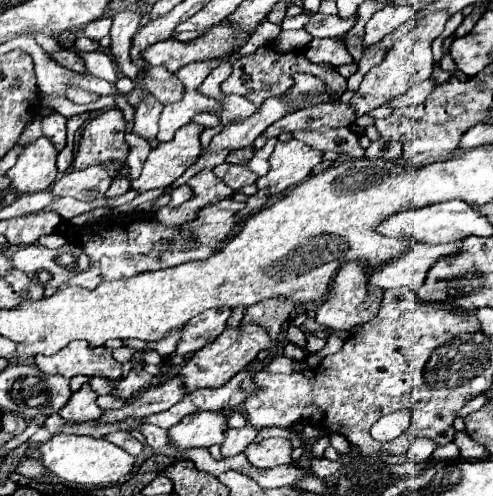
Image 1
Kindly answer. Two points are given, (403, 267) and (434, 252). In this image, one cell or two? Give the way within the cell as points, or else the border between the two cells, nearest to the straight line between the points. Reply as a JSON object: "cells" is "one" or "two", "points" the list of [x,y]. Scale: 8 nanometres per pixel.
{"cells":"one","points":[[418,254]]}

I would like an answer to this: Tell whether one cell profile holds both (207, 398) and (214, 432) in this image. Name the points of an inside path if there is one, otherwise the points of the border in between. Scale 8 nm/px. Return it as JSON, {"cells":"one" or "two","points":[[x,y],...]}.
{"cells":"two","points":[[167,431],[172,426],[178,424],[178,422],[181,422],[187,415],[195,414],[196,412],[224,411],[228,414]]}

